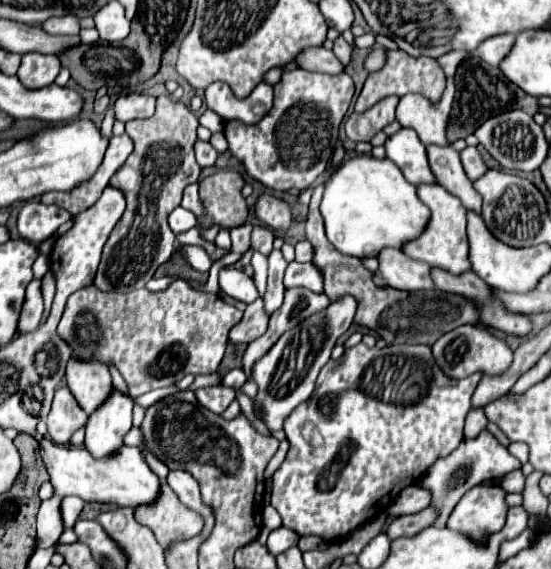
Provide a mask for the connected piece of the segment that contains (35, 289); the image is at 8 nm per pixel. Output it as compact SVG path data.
M32 280L26 288L26 300L22 304L20 320L18 320L18 332L28 334L34 332L44 316L44 304L42 304L42 294L40 294L40 280Z

